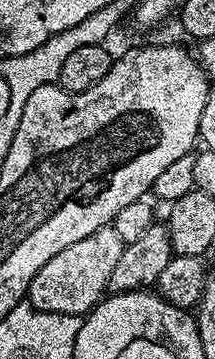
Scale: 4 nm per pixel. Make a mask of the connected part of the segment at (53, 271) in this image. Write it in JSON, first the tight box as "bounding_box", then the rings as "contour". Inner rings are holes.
{"bounding_box":[28,224,123,315],"contour":[[[113,224],[92,231],[92,235],[72,243],[72,247],[64,247],[60,255],[52,255],[52,259],[48,259],[48,263],[44,263],[40,271],[36,271],[28,290],[28,303],[33,309],[60,315],[89,313],[103,300],[123,248],[120,235],[116,235]]]}

